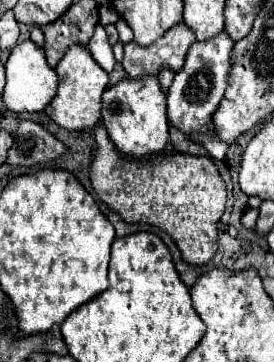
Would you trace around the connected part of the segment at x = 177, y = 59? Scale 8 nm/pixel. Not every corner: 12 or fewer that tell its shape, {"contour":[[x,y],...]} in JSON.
{"contour":[[181,21],[147,47],[125,43],[133,79],[183,67],[195,33]]}

